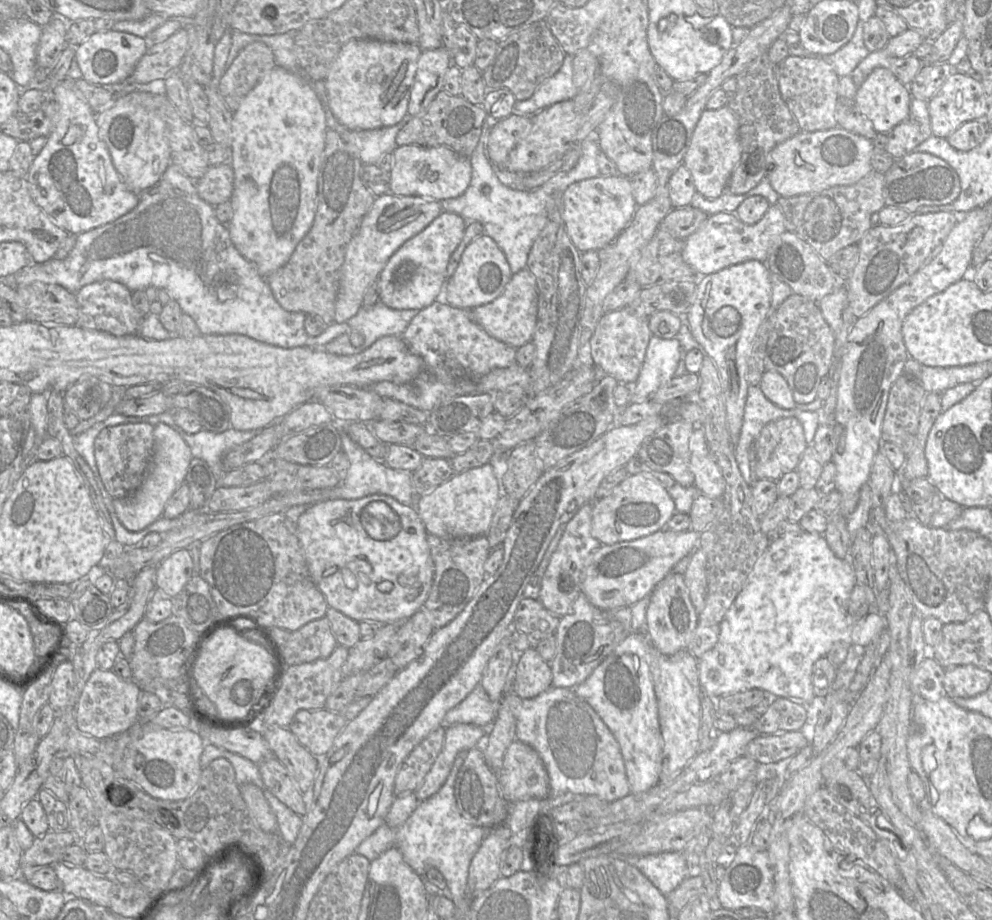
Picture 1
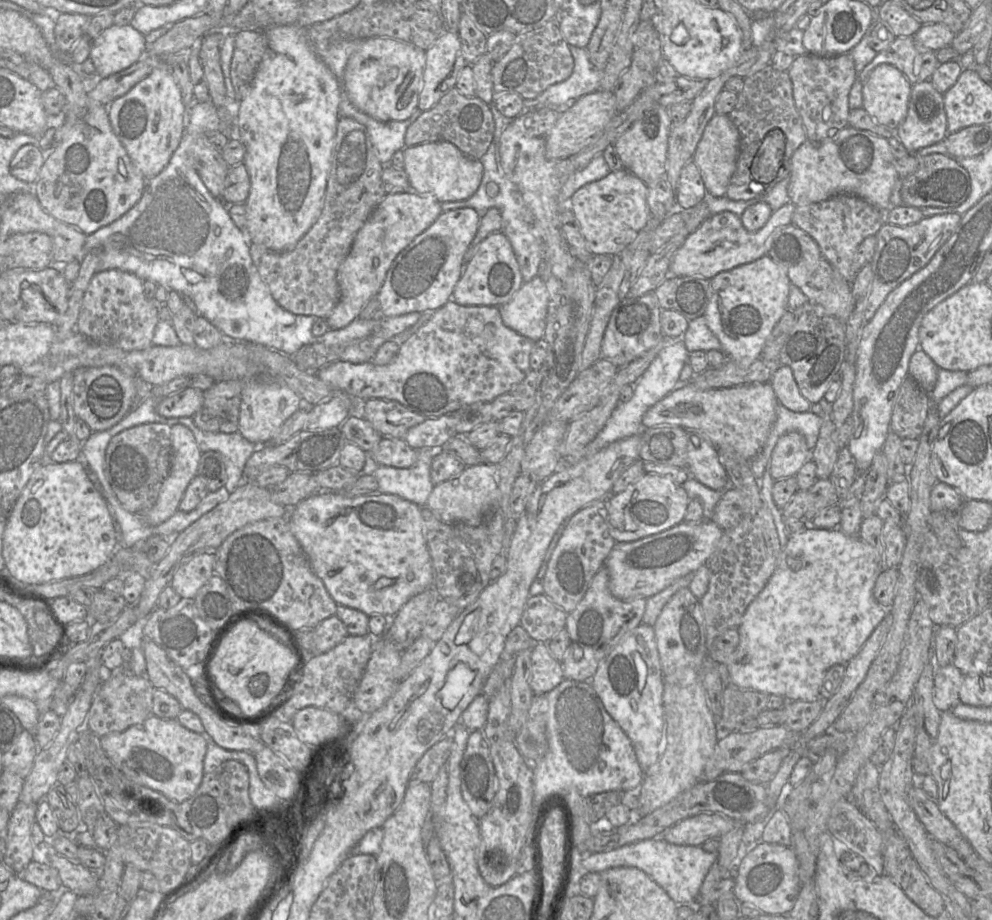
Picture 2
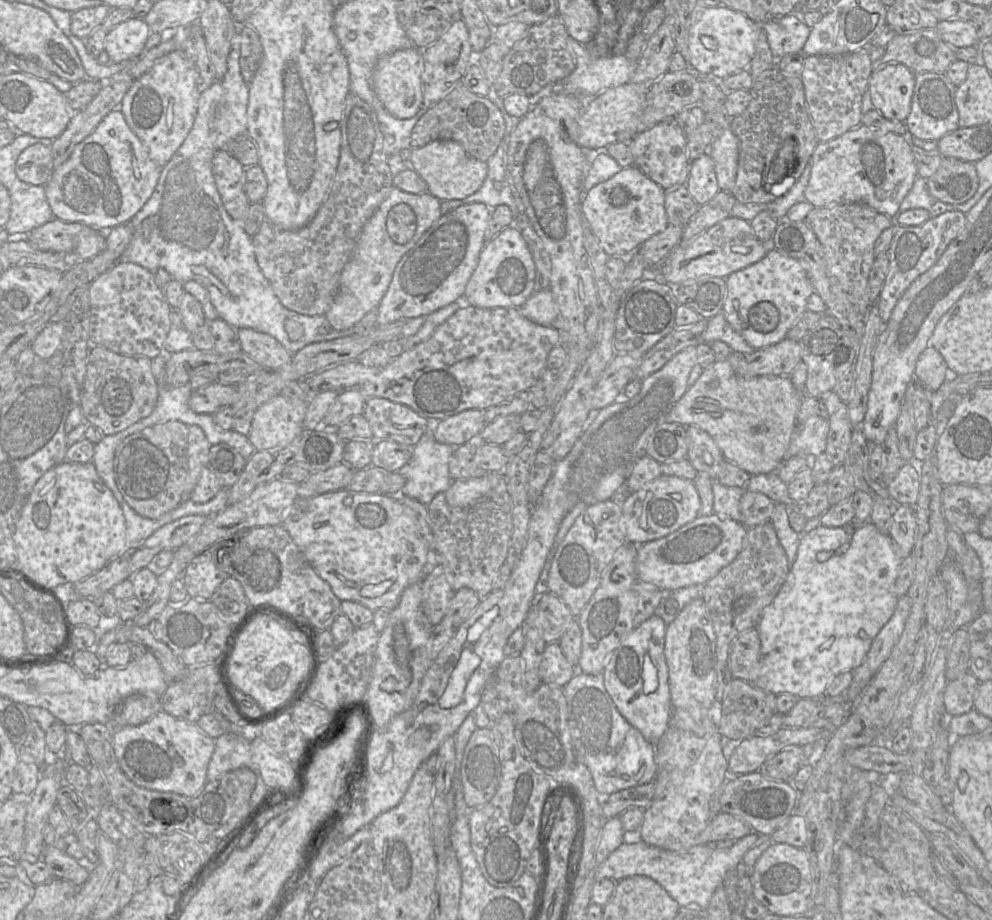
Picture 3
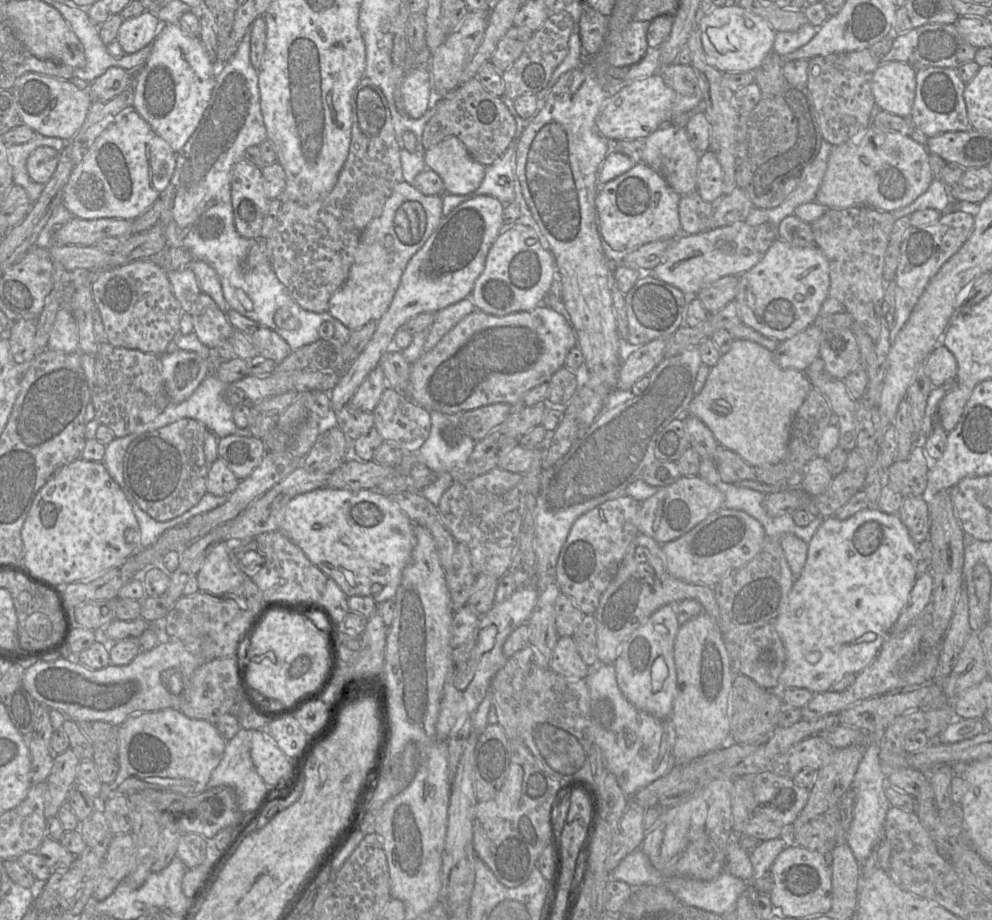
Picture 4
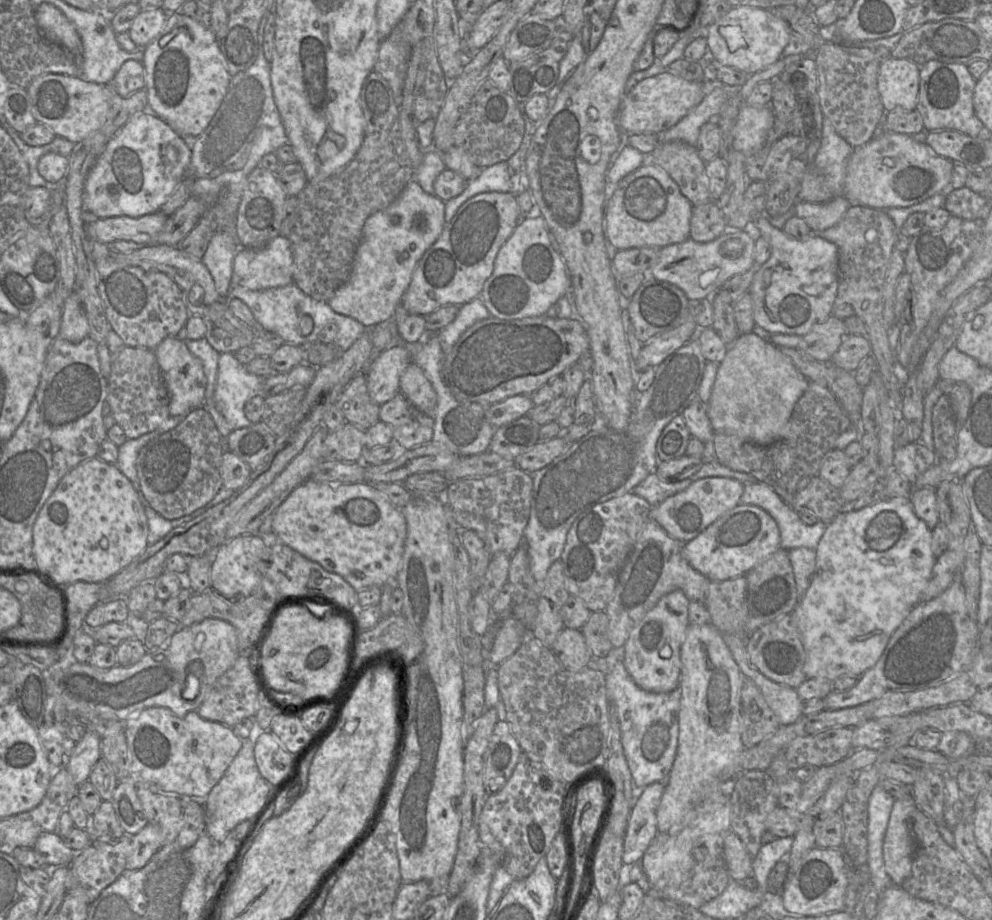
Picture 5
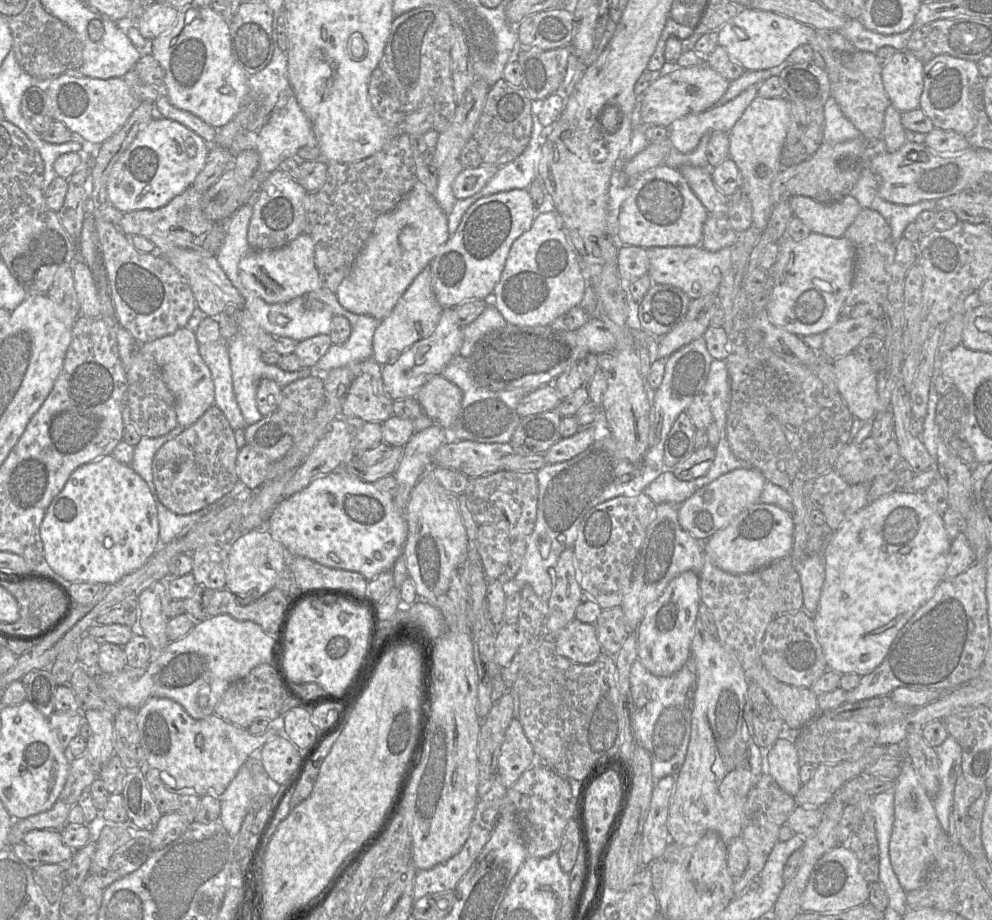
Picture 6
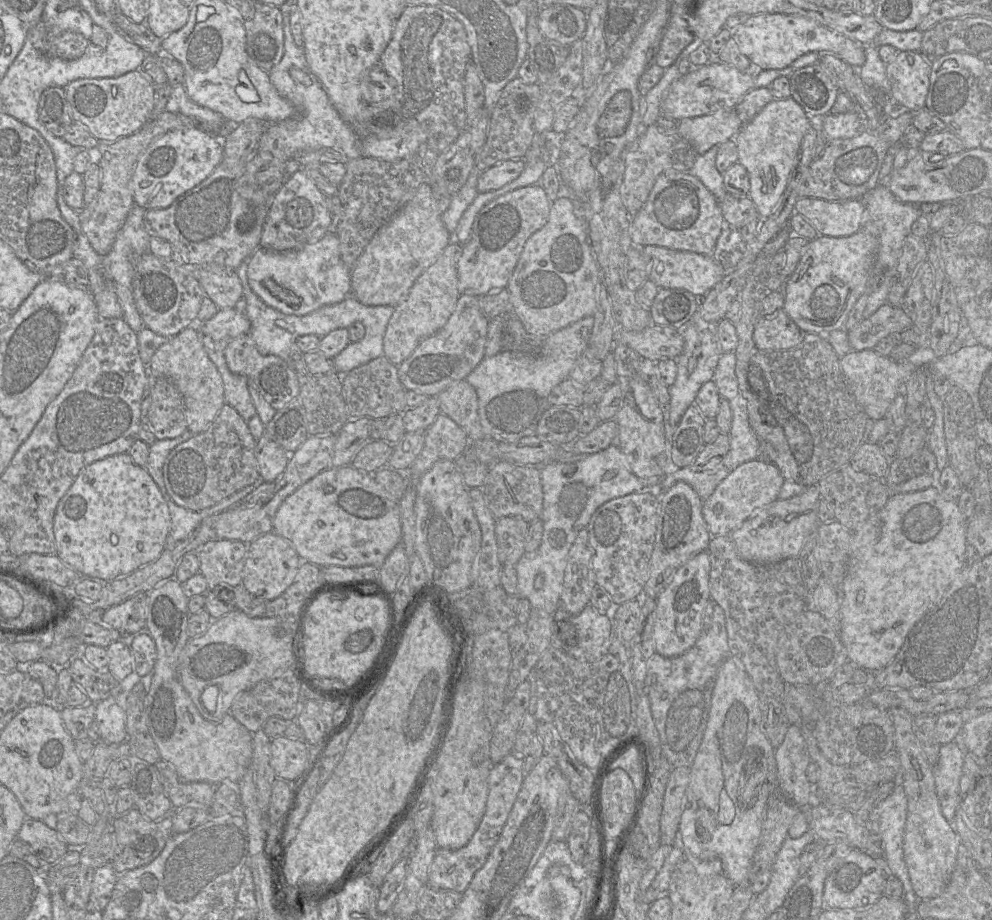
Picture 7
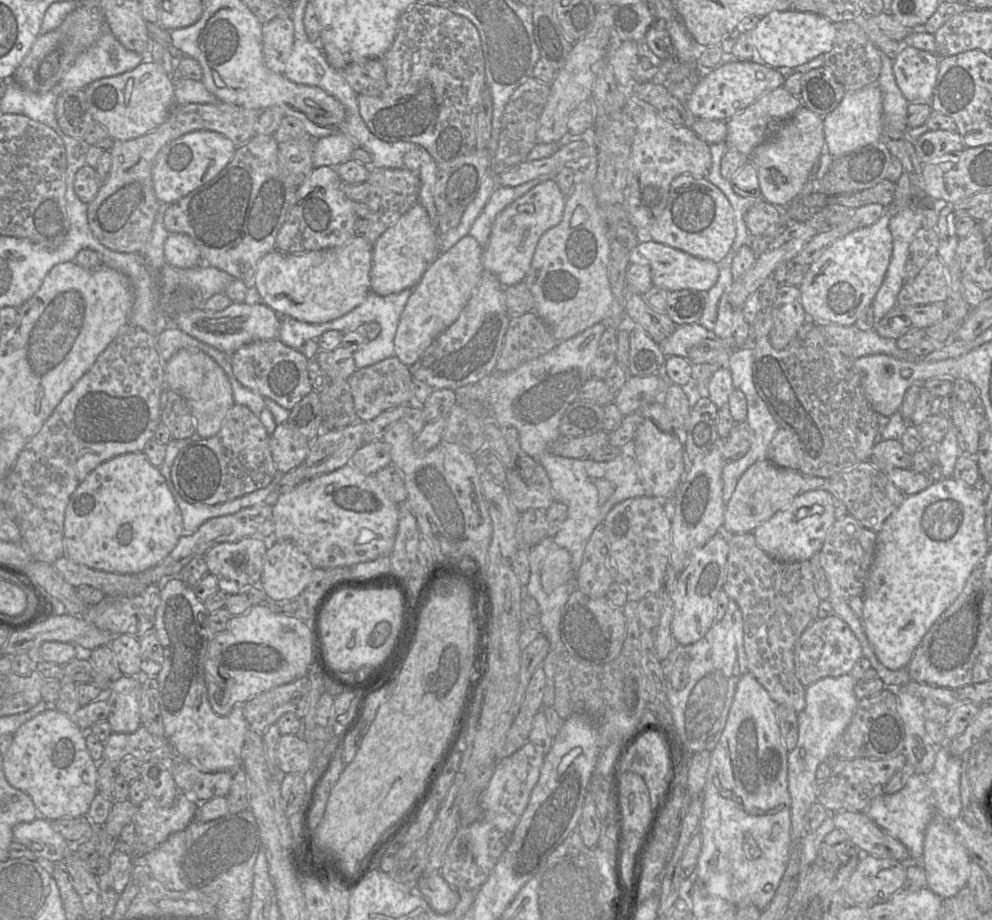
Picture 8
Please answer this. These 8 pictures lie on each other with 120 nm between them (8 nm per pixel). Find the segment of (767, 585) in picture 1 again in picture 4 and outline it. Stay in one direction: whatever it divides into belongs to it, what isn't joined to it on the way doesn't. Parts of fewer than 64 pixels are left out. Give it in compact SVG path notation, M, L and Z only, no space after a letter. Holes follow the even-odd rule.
M875 506L846 520L826 517L808 543L804 568L794 580L786 604L773 621L787 653L778 679L780 689L806 688L815 694L827 691L844 675L858 674L875 659L918 577L917 546L898 514L886 514Z

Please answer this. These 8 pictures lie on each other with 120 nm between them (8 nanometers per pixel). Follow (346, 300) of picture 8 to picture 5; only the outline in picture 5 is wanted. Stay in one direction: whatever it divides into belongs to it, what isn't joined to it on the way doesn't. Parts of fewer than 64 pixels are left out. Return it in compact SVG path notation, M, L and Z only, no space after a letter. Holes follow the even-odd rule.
M277 236L258 249L240 248L234 258L233 284L250 290L293 283L293 255L288 238Z

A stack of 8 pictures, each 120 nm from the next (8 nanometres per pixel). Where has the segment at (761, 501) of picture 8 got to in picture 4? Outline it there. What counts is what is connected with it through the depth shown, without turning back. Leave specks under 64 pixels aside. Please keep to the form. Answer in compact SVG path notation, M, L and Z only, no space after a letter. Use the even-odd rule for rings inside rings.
M683 476L659 490L641 503L638 515L640 534L650 536L660 544L675 540L693 529L715 511L723 508L724 493L700 476Z

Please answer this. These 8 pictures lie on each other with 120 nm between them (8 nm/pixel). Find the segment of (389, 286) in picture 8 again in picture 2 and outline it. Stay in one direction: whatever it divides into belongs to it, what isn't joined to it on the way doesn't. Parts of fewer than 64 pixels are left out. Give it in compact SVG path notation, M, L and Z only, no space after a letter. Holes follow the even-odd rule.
M412 190L385 195L357 232L349 253L338 269L340 299L326 319L329 328L343 328L359 317L369 299L378 294L397 255L441 213L440 202L430 195L419 195Z

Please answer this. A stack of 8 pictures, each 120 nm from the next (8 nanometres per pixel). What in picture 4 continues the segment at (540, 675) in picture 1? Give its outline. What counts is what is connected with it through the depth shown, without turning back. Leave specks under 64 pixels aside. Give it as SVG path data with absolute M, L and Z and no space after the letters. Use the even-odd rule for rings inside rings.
M572 636L558 638L549 661L549 668L566 677L585 678L588 666L583 661Z

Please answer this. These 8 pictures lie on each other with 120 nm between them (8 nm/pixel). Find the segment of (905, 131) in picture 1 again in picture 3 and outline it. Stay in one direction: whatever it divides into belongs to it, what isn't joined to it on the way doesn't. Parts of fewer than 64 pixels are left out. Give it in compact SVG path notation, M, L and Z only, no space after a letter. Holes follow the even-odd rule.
M924 72L915 78L911 110L905 120L907 130L919 139L938 141L959 128L959 115L954 100L957 86L944 73Z

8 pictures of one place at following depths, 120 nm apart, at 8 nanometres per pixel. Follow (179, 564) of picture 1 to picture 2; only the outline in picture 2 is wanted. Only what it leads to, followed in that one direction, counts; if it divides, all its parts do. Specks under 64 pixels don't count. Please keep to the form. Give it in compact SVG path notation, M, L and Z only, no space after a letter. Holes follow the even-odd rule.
M215 551L195 554L173 575L170 586L184 599L193 600L198 590L215 574Z

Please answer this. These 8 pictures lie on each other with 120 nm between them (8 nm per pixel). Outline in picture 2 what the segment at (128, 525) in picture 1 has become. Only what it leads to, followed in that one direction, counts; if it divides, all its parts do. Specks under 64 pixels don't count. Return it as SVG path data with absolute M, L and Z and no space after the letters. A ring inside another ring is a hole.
M184 425L171 426L172 459L170 472L160 489L154 506L143 515L150 526L157 526L179 507L186 488L196 476L201 451L192 431Z

